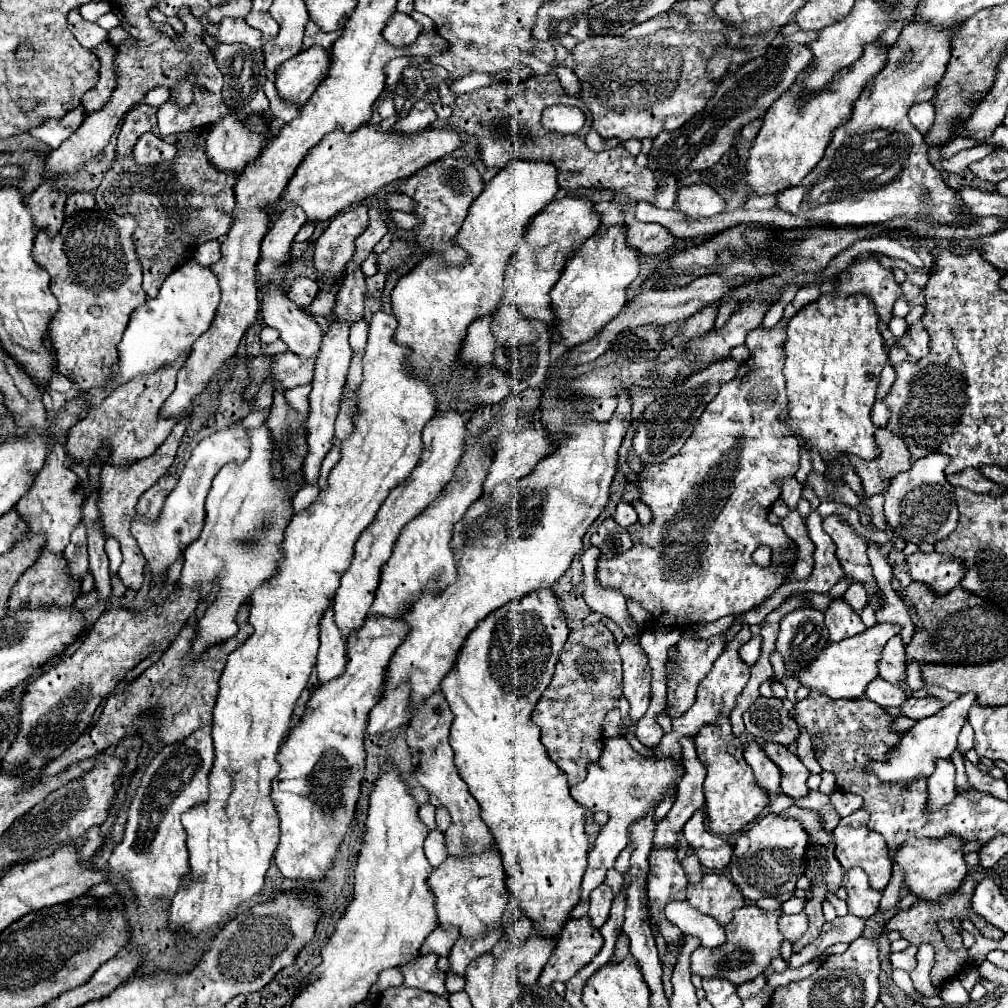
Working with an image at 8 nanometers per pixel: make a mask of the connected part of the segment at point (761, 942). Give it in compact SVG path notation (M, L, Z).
M746 905L734 913L734 919L726 925L726 943L716 949L698 947L692 953L692 973L700 977L724 977L734 985L748 983L764 973L774 957L780 955L784 935L778 929L782 911L764 911L756 905Z

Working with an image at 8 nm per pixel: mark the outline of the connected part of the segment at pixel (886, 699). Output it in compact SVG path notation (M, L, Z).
M874 679L870 685L868 685L868 691L866 691L866 697L874 703L878 703L880 707L900 707L908 695L904 691L900 691L898 687L894 687L892 683L884 681L884 679Z

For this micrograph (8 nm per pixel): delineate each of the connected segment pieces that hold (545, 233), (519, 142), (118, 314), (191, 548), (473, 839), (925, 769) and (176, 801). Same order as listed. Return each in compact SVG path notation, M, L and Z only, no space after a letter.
M566 196L560 200L554 199L548 207L544 207L528 225L516 255L507 265L504 276L506 297L503 303L514 303L522 309L526 317L544 321L548 329L554 327L556 319L550 309L548 291L560 279L560 273L564 269L564 263L568 261L568 255L572 255L572 251L576 251L576 247L580 247L580 243L584 243L588 235L597 231L600 224L600 215L595 211L590 199L586 197Z
M556 73L532 75L520 83L492 83L472 93L458 95L452 103L454 115L450 127L458 127L460 133L478 139L480 157L486 167L506 167L514 157L552 161L558 169L558 185L566 191L576 189L610 189L614 193L626 193L634 201L652 201L656 195L656 181L648 167L638 167L636 159L626 151L624 145L612 147L602 153L594 153L586 147L584 137L590 129L590 117L578 133L554 133L546 131L540 123L540 115L550 105L576 105L584 103L578 97L564 93Z
M84 211L76 217L66 219L58 237L48 239L48 235L40 231L34 239L32 257L36 259L36 263L40 263L40 267L44 267L44 271L48 271L50 291L60 303L60 309L50 323L58 371L72 383L76 383L82 391L104 387L104 383L108 383L108 375L112 375L112 363L116 363L118 355L116 347L130 321L130 313L146 301L146 293L142 289L142 269L138 265L132 241L134 229L136 221L130 215L120 217L116 213L108 213L106 221L106 213L102 211Z
M262 425L262 427L250 429L248 435L250 435L250 443L252 443L250 457L242 465L228 463L214 477L212 489L210 489L208 499L206 499L206 525L204 525L200 537L184 549L184 567L182 567L180 585L194 587L202 595L206 595L212 585L220 587L216 601L208 607L206 615L198 621L200 629L198 629L198 635L194 637L194 641L192 641L194 655L200 655L210 645L222 643L222 641L236 635L236 631L238 631L238 625L234 623L236 611L242 603L246 603L246 599L254 593L254 589L260 587L262 581L270 579L276 573L276 565L282 559L280 543L284 539L284 529L286 529L290 517L294 515L292 499L288 495L288 485L284 481L274 479L274 471L272 471L272 465L270 465L274 445L270 441L268 427Z
M436 691L412 713L412 719L406 727L406 737L408 737L406 743L412 753L412 765L414 765L418 783L430 795L436 795L438 801L448 809L450 817L452 817L452 823L444 833L448 855L472 855L472 853L482 853L482 851L490 849L494 839L492 839L492 833L488 831L486 823L480 817L478 801L470 795L468 785L462 781L462 777L454 765L454 751L448 743L452 719L454 719L454 715L444 699L444 693Z
M968 693L968 695L958 697L950 705L942 707L936 715L920 719L912 729L908 729L902 735L902 741L890 751L888 761L868 763L866 771L876 773L880 777L880 781L910 781L914 777L928 777L934 771L936 759L950 759L952 751L956 749L956 737L962 731L966 719L968 719L968 711L974 703L976 703L976 695Z
M208 725L194 731L180 743L162 747L142 777L142 783L128 811L124 839L120 845L116 845L108 861L110 871L116 871L130 881L134 893L138 895L142 911L152 907L158 897L172 901L178 885L190 871L186 831L180 823L180 815L208 799L208 773L212 769L212 763L214 747Z

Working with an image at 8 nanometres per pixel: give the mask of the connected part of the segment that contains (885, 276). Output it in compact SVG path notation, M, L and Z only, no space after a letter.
M868 255L840 275L834 293L840 297L850 297L854 293L868 295L876 307L880 323L888 325L892 319L892 305L902 295L902 289L894 281L892 271L884 269L874 255Z

